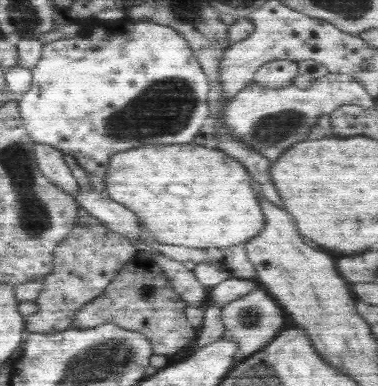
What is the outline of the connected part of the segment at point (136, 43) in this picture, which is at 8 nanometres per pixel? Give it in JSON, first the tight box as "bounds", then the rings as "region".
{"bounds":[18,16,211,180],"region":[[[126,16],[115,21],[93,20],[82,25],[82,31],[79,36],[74,38],[58,39],[43,45],[42,55],[35,68],[30,70],[33,73],[33,83],[30,90],[22,93],[18,100],[22,120],[30,132],[35,144],[47,144],[58,148],[64,155],[71,155],[77,161],[77,164],[85,173],[93,174],[97,178],[105,180],[107,168],[110,160],[121,152],[143,146],[165,146],[165,145],[183,145],[196,143],[196,137],[200,129],[208,123],[210,115],[208,104],[208,94],[211,91],[207,77],[202,71],[200,61],[191,51],[189,43],[174,28],[167,25],[155,24],[149,20],[135,21],[127,19]]]}

